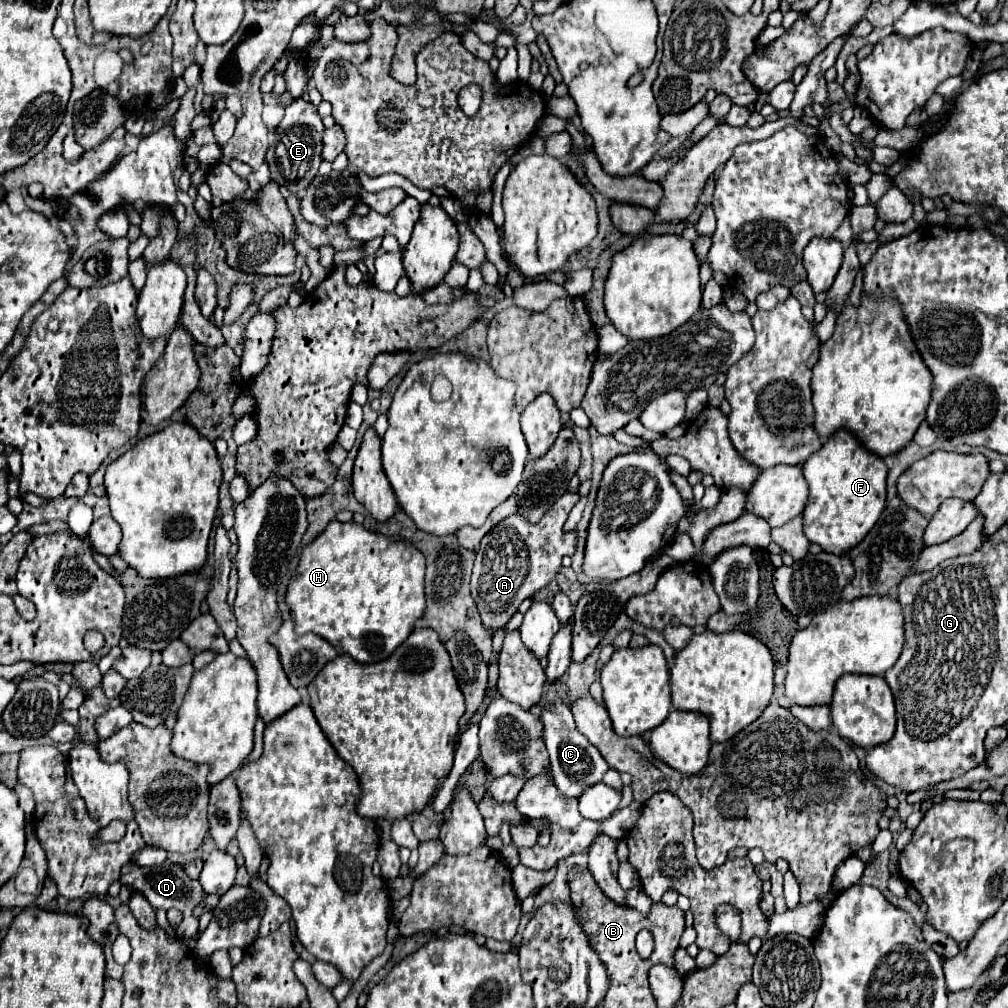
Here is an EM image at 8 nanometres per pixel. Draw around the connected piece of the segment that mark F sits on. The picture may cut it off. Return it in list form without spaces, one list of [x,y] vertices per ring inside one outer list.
[[[848,430],[834,432],[824,446],[804,462],[804,478],[810,486],[808,504],[804,508],[804,532],[826,552],[844,554],[856,546],[880,518],[886,506],[886,476],[884,460],[862,446]]]

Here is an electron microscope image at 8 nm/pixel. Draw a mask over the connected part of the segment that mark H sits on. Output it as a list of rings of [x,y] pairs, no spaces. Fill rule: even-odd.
[[[332,520],[328,528],[304,548],[296,576],[288,584],[286,602],[296,620],[296,634],[318,634],[336,646],[336,650],[350,654],[356,662],[380,662],[412,634],[416,620],[420,620],[426,610],[424,572],[424,556],[412,543],[370,532],[356,522]]]

